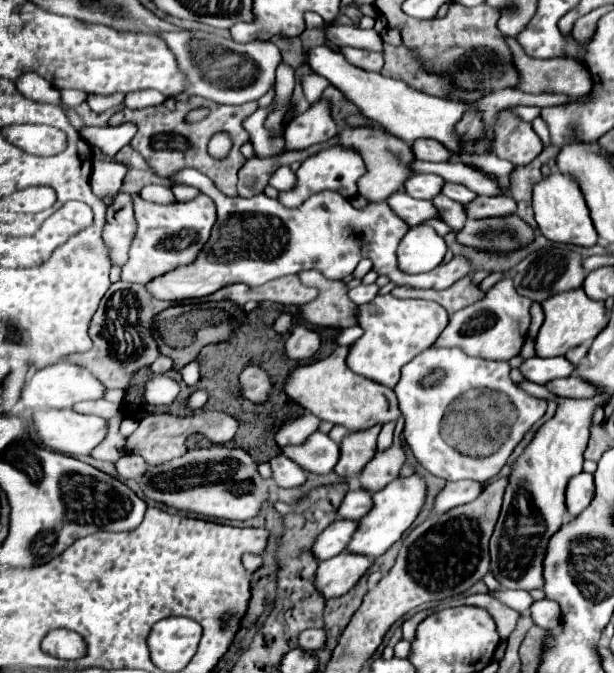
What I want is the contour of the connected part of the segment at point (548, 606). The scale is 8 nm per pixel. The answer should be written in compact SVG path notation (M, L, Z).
M552 600L534 602L532 608L530 608L530 614L532 614L532 620L538 626L548 628L548 630L560 630L558 626L562 622L560 622L560 606L558 606L558 602L552 602Z

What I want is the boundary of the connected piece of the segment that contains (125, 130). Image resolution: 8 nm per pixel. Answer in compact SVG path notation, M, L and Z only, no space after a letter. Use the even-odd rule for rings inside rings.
M122 124L118 126L106 126L106 128L84 128L82 138L90 146L98 146L106 156L114 156L122 146L126 146L136 132L134 124Z

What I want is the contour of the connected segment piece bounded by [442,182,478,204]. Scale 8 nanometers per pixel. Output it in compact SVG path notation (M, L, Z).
M446 182L446 188L442 190L442 194L446 194L448 198L454 198L456 202L462 202L462 204L470 204L478 194L468 190L464 184L452 184L452 182Z

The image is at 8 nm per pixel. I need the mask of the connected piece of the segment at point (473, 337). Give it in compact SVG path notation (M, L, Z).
M504 278L494 284L482 300L452 314L448 326L434 346L462 346L468 356L486 360L510 360L520 354L520 348L526 340L530 328L530 306L532 300L520 296L514 290L510 278Z

